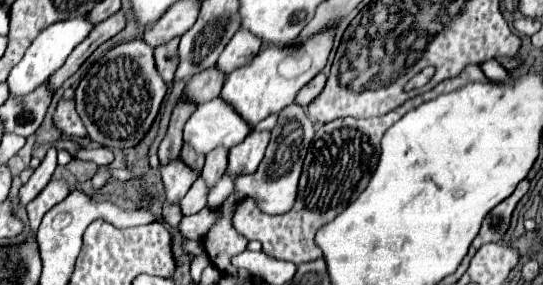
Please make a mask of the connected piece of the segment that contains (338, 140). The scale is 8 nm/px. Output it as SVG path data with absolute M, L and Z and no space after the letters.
M478 65L464 67L464 71L460 75L456 75L454 79L442 81L434 89L430 89L414 99L408 99L404 105L400 105L398 109L394 109L382 117L370 117L370 119L344 117L344 119L336 119L336 121L322 125L316 131L316 135L310 143L308 155L304 159L304 169L302 169L302 177L300 177L300 185L298 185L298 199L296 199L294 211L290 211L286 215L278 215L278 217L262 215L262 211L256 209L256 203L252 199L246 199L234 215L234 227L248 241L252 241L252 239L260 241L262 249L268 257L292 261L296 265L322 257L322 251L314 243L316 231L322 225L330 223L338 213L342 213L366 189L366 185L378 165L380 139L388 131L388 127L392 127L410 109L414 109L414 107L418 107L418 105L422 105L442 93L450 93L450 91L454 91L466 83L472 83L472 81L488 81L482 75Z

